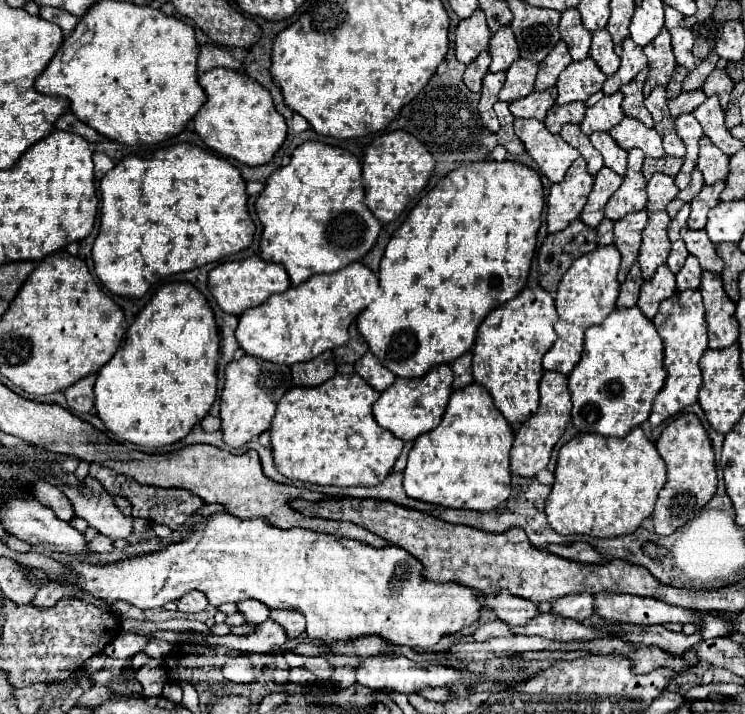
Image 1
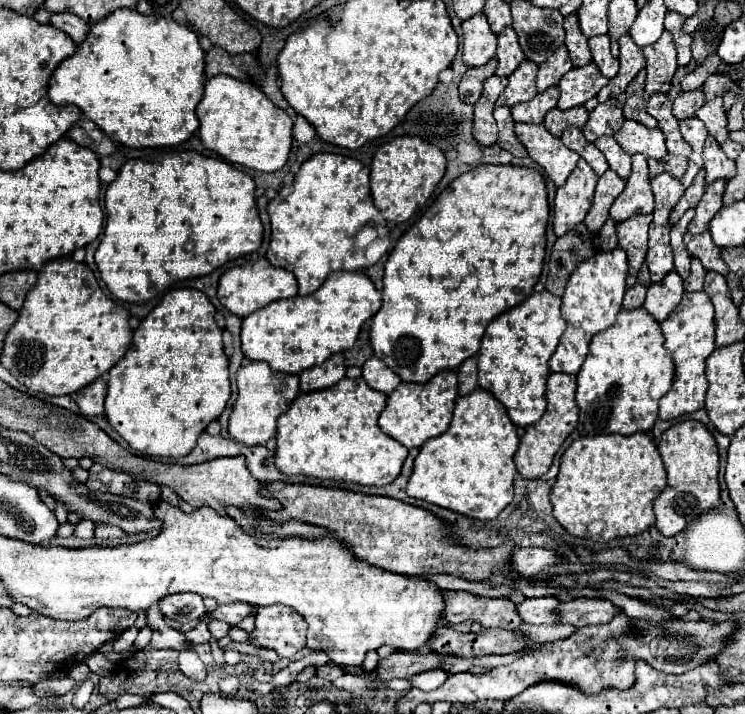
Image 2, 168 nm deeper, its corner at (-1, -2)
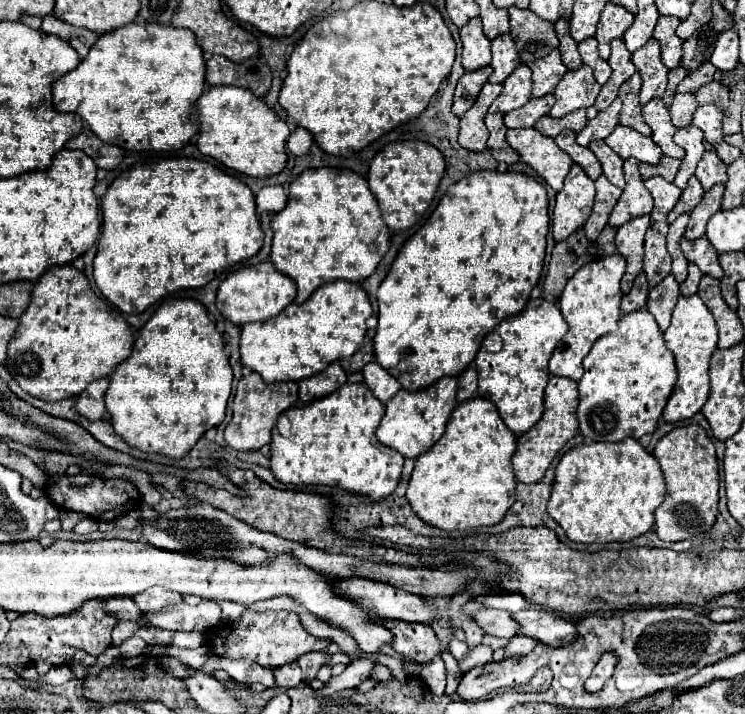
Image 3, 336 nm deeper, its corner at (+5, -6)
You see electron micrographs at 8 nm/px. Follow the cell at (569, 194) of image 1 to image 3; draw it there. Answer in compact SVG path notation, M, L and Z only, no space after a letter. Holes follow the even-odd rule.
M573 163L565 177L563 189L557 193L557 203L553 209L553 237L555 241L567 239L575 229L579 229L593 207L595 187L585 171Z

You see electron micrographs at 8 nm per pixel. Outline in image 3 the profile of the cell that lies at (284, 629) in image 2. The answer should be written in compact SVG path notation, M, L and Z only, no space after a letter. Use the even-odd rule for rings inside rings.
M245 611L243 617L237 623L231 625L219 625L213 631L205 633L207 645L213 647L215 655L229 657L229 659L249 659L263 667L281 667L287 663L293 663L299 655L311 653L311 651L323 651L331 641L329 639L317 639L311 633L305 631L301 625L301 619L293 611Z

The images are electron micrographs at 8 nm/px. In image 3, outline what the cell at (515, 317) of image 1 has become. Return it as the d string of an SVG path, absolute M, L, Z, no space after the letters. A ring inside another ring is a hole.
M543 297L531 299L527 307L503 319L495 331L503 339L503 349L499 353L477 353L475 369L479 373L479 395L497 405L499 415L505 425L521 435L531 429L543 415L543 393L549 381L547 361L559 343L559 339L567 333L567 321L563 319L559 307L555 303L545 301Z

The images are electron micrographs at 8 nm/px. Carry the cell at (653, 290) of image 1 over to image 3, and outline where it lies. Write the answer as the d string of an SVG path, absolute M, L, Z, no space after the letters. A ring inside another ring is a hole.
M673 275L665 277L657 287L649 291L647 297L647 311L655 317L661 331L665 331L671 323L671 313L679 299L679 283Z

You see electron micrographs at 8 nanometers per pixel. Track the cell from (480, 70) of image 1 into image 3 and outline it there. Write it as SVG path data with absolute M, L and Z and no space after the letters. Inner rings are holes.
M489 65L483 69L477 69L477 71L463 73L463 77L457 81L457 87L455 87L455 99L453 99L453 113L455 115L461 117L467 109L471 109L481 87L487 83L489 75L491 75Z

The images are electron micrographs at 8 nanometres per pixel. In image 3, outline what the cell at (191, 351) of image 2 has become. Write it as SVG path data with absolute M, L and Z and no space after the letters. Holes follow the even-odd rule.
M167 299L141 327L129 359L119 363L109 375L105 405L107 413L111 415L115 433L125 443L145 453L159 453L165 457L181 459L195 447L207 429L217 427L225 419L231 381L233 373L225 355L223 337L211 323L207 309L195 299Z

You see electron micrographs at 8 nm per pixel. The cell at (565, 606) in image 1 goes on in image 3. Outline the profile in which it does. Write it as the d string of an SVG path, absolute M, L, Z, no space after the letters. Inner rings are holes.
M481 609L473 613L473 619L479 623L479 627L495 637L511 639L517 633L517 623L513 623L513 617L509 611L501 609Z

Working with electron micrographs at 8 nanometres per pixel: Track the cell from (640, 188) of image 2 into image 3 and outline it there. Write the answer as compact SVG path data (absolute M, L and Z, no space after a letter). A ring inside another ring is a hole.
M633 157L625 161L625 181L627 185L609 217L609 225L613 227L621 227L629 219L649 215L653 211L653 197L643 185L639 175L639 161Z

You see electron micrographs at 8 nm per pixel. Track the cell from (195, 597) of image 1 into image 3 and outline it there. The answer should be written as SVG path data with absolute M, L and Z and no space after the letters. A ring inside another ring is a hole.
M153 587L141 595L135 595L133 601L137 603L137 607L141 611L157 611L157 609L163 609L167 605L177 605L177 603L183 603L183 597L177 595L177 593L169 593L161 587Z

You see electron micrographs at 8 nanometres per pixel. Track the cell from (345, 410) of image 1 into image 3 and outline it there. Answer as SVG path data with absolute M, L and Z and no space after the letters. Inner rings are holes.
M345 383L343 387L333 391L333 395L325 395L325 399L315 399L313 403L299 403L289 407L285 413L281 413L272 429L273 441L269 459L273 475L285 485L331 485L351 493L369 495L375 501L391 495L401 477L403 455L395 449L385 447L375 437L375 429L383 417L383 411L385 405L375 399L365 383Z

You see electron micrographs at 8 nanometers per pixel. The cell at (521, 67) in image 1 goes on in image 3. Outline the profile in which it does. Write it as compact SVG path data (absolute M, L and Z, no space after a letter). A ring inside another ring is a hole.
M519 65L503 83L501 95L489 107L489 113L509 113L517 107L523 107L531 99L531 69Z

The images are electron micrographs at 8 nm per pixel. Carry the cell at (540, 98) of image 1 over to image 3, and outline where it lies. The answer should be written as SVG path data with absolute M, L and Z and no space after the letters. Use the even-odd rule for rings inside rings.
M549 93L545 97L539 97L539 99L531 99L529 103L525 103L523 107L511 111L505 115L505 125L509 129L519 129L519 127L533 127L535 121L539 117L543 117L545 113L549 113L549 109L553 107L555 103L555 97Z

